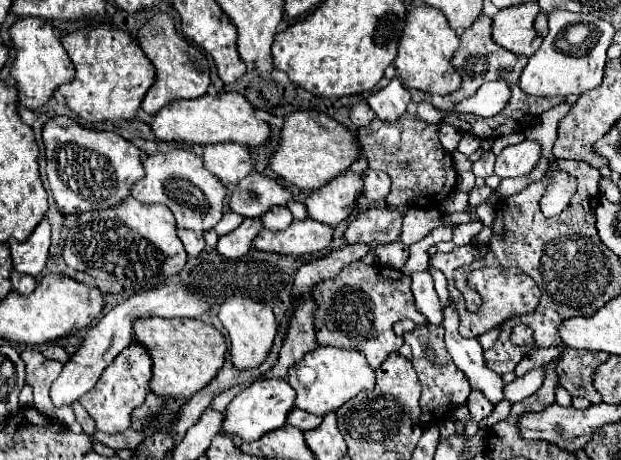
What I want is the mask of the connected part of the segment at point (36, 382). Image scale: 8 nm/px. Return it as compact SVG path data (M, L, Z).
M25 349L21 353L21 359L25 361L25 373L27 373L25 383L31 385L35 393L35 407L43 415L49 415L53 411L51 409L53 405L49 399L49 387L53 379L57 379L57 375L61 373L63 363L45 359L39 349Z

